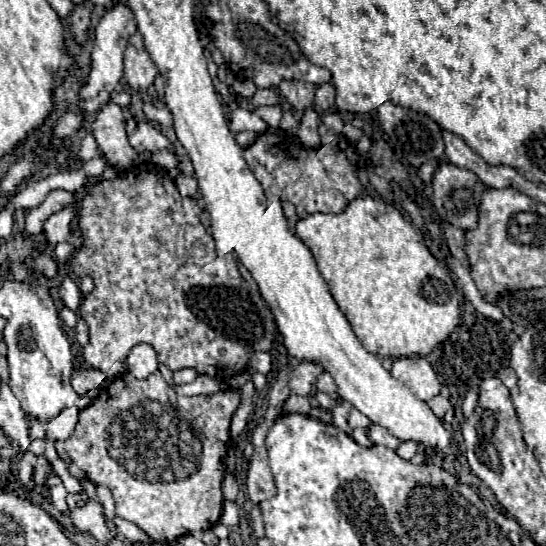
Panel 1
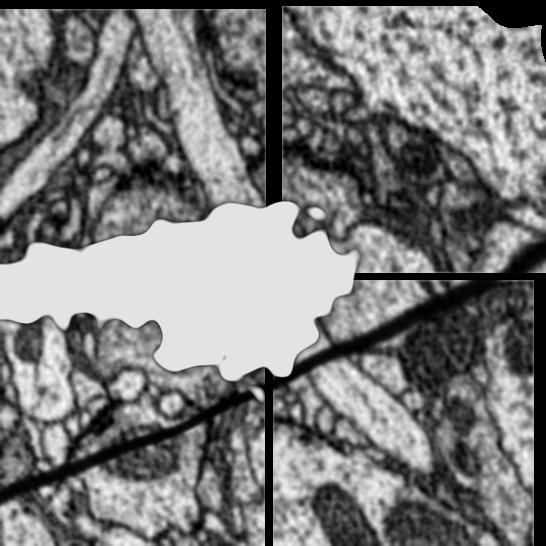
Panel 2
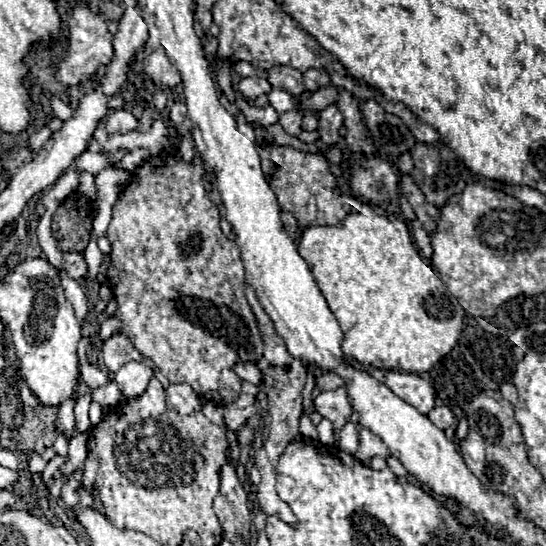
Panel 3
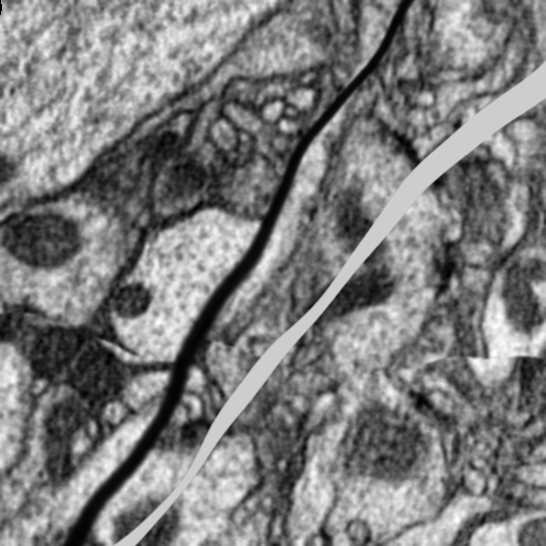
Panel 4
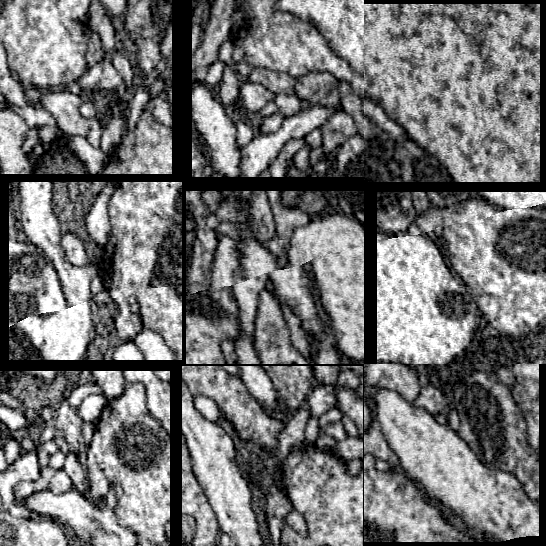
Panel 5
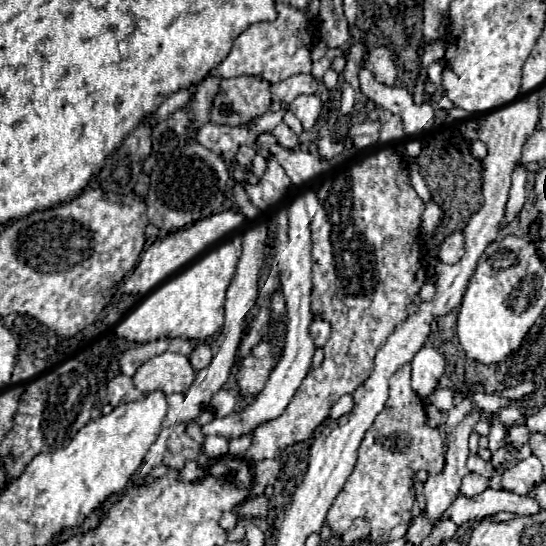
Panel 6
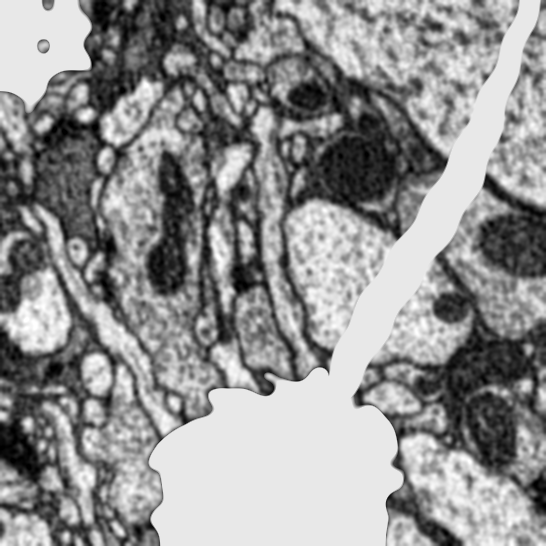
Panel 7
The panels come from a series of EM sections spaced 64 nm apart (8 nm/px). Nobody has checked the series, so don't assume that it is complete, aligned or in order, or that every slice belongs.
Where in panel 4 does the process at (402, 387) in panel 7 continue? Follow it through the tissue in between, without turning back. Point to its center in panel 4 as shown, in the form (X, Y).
(150, 383)

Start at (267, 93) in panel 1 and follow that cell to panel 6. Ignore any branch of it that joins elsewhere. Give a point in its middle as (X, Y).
(306, 108)

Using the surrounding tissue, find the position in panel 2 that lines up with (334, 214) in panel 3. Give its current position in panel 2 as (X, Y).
(340, 223)

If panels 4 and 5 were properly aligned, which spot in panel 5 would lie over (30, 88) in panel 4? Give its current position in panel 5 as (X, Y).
(513, 93)

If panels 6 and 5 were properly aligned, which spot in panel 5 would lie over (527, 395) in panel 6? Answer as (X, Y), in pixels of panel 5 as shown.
(5, 399)

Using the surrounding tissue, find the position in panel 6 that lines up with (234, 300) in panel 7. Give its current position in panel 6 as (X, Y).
(287, 298)

